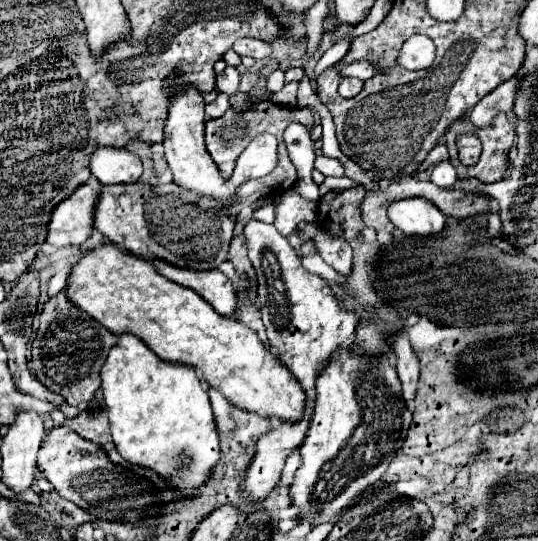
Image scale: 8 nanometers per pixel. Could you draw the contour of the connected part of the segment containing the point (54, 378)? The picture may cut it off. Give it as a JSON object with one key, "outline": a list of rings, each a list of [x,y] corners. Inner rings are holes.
{"outline":[[[66,287],[48,299],[40,315],[38,337],[32,341],[32,361],[30,367],[40,383],[50,391],[60,393],[68,405],[82,407],[88,403],[100,387],[100,369],[118,337],[104,325],[94,321],[88,313],[72,305],[66,295]]]}

